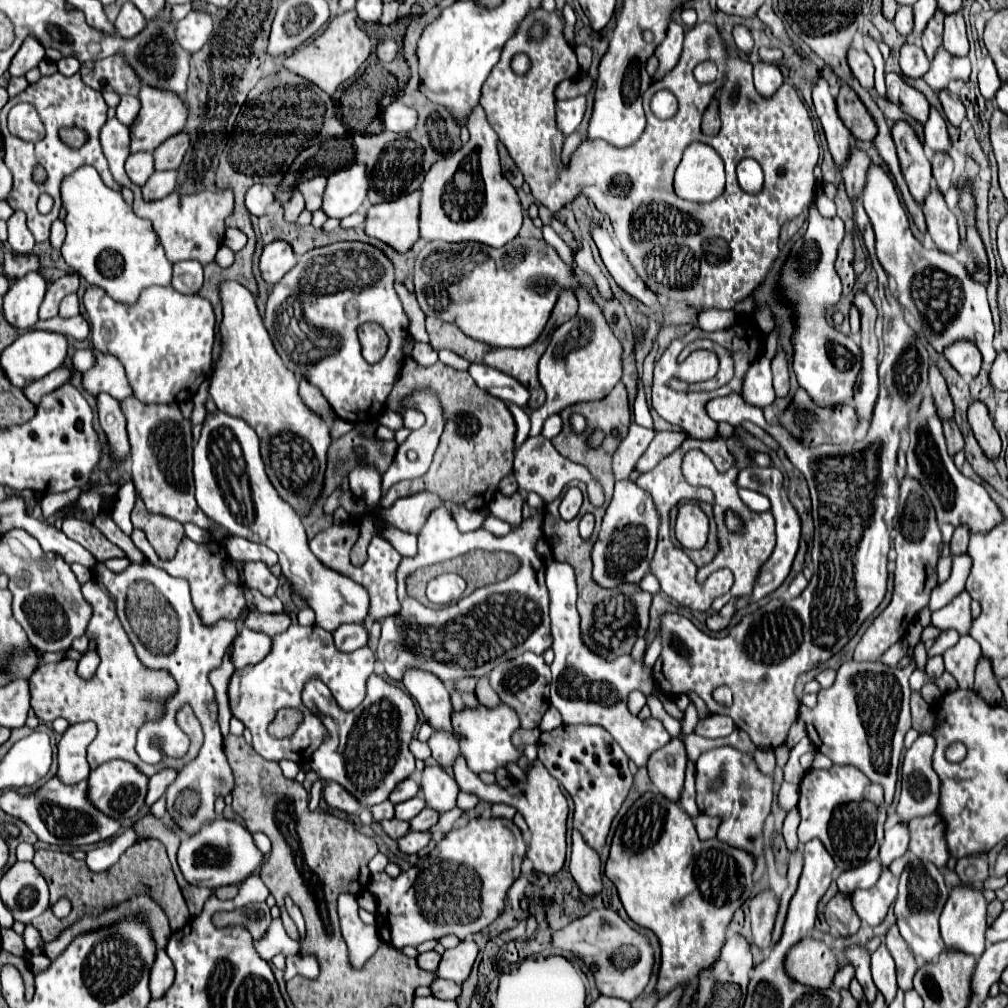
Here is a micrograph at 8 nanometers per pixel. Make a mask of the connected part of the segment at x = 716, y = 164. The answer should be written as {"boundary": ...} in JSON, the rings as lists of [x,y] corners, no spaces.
{"boundary":[[[691,143],[675,173],[675,193],[687,201],[707,203],[725,189],[723,159],[705,143]]]}

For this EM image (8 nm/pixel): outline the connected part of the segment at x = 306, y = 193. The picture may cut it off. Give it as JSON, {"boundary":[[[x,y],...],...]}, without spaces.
{"boundary":[[[313,177],[307,179],[305,183],[299,183],[295,189],[305,197],[305,209],[307,211],[317,211],[323,201],[323,189],[325,189],[325,177]]]}

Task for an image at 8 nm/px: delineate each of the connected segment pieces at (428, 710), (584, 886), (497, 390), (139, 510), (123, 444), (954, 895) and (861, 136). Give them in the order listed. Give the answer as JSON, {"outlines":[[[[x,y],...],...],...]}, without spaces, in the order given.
{"outlines":[[[[409,669],[403,677],[403,685],[409,691],[409,695],[419,703],[421,713],[425,715],[425,721],[431,725],[431,729],[447,731],[459,741],[459,735],[457,731],[453,731],[451,725],[451,695],[443,681],[427,671]]],[[[573,831],[571,839],[573,839],[573,845],[571,845],[569,871],[583,895],[589,895],[589,897],[599,895],[603,891],[599,855],[583,841],[581,833]]],[[[473,363],[469,365],[469,375],[475,379],[475,383],[489,391],[491,395],[503,399],[503,401],[511,401],[515,405],[519,405],[521,409],[529,411],[529,391],[515,379],[511,379],[509,375],[487,367],[487,365],[479,365]]],[[[137,497],[137,505],[131,513],[131,523],[135,529],[145,531],[145,535],[149,537],[149,543],[155,547],[155,551],[161,559],[171,559],[177,551],[179,541],[185,535],[181,523],[177,523],[169,517],[163,517],[163,515],[149,513],[139,497]]],[[[101,393],[97,397],[97,417],[99,425],[107,435],[107,443],[111,447],[111,459],[121,463],[129,455],[129,439],[125,431],[125,415],[119,407],[119,401],[111,395]]],[[[971,885],[953,887],[951,893],[949,893],[949,899],[947,899],[945,907],[943,907],[941,919],[939,919],[941,937],[943,937],[945,945],[949,949],[959,949],[959,951],[969,953],[975,959],[979,959],[981,953],[985,951],[985,931],[987,931],[985,911],[987,911],[987,901],[985,901],[981,889],[975,889]]],[[[845,83],[841,85],[835,103],[837,103],[837,115],[841,117],[845,127],[853,133],[855,139],[871,141],[877,135],[877,127],[875,127],[869,111],[865,109],[861,99],[849,85],[845,85]]]]}

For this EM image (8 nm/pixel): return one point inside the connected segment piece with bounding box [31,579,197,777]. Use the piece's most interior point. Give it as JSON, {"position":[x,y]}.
{"position":[120,698]}

